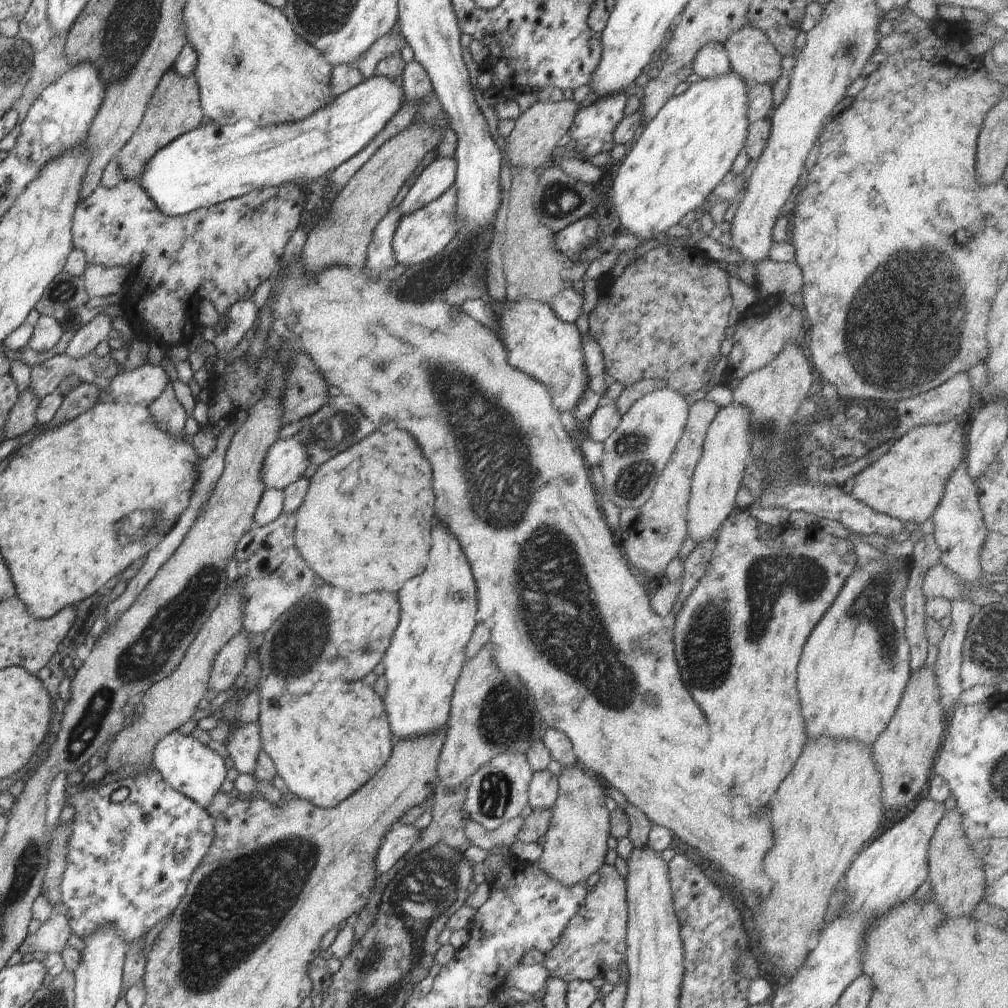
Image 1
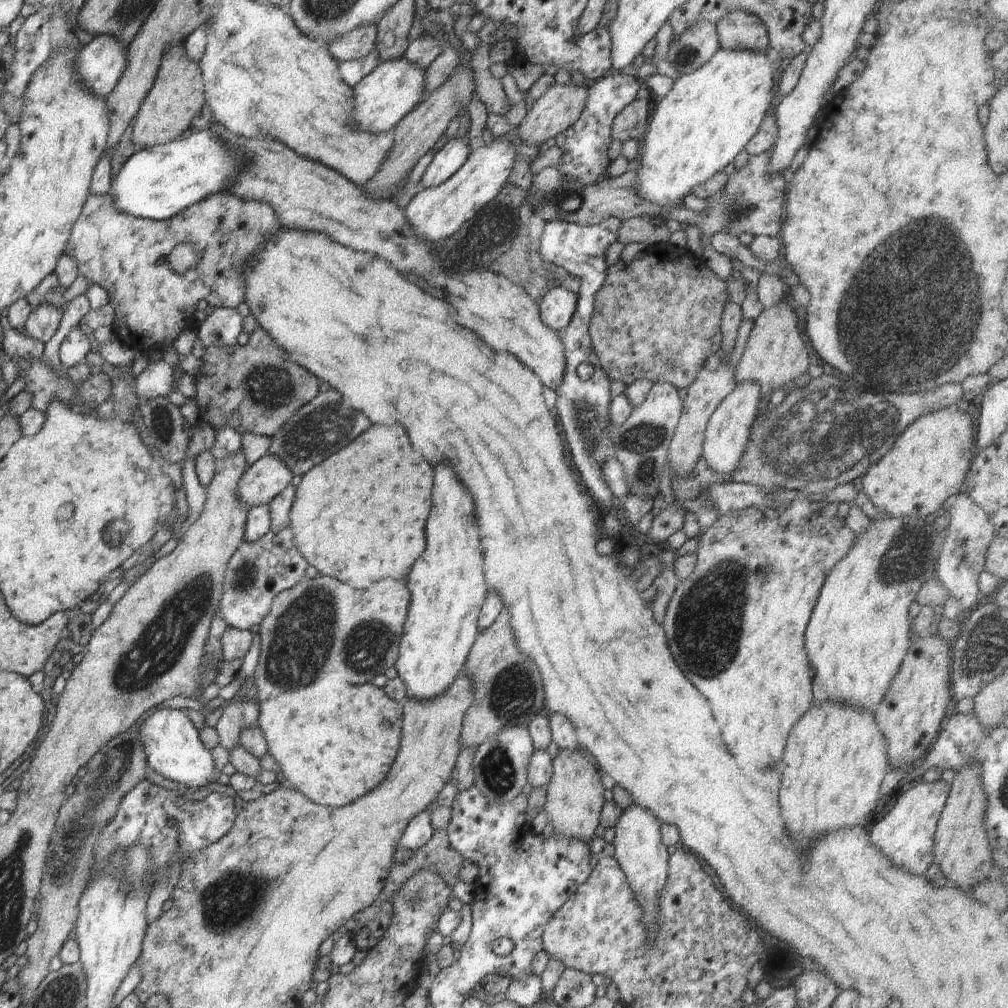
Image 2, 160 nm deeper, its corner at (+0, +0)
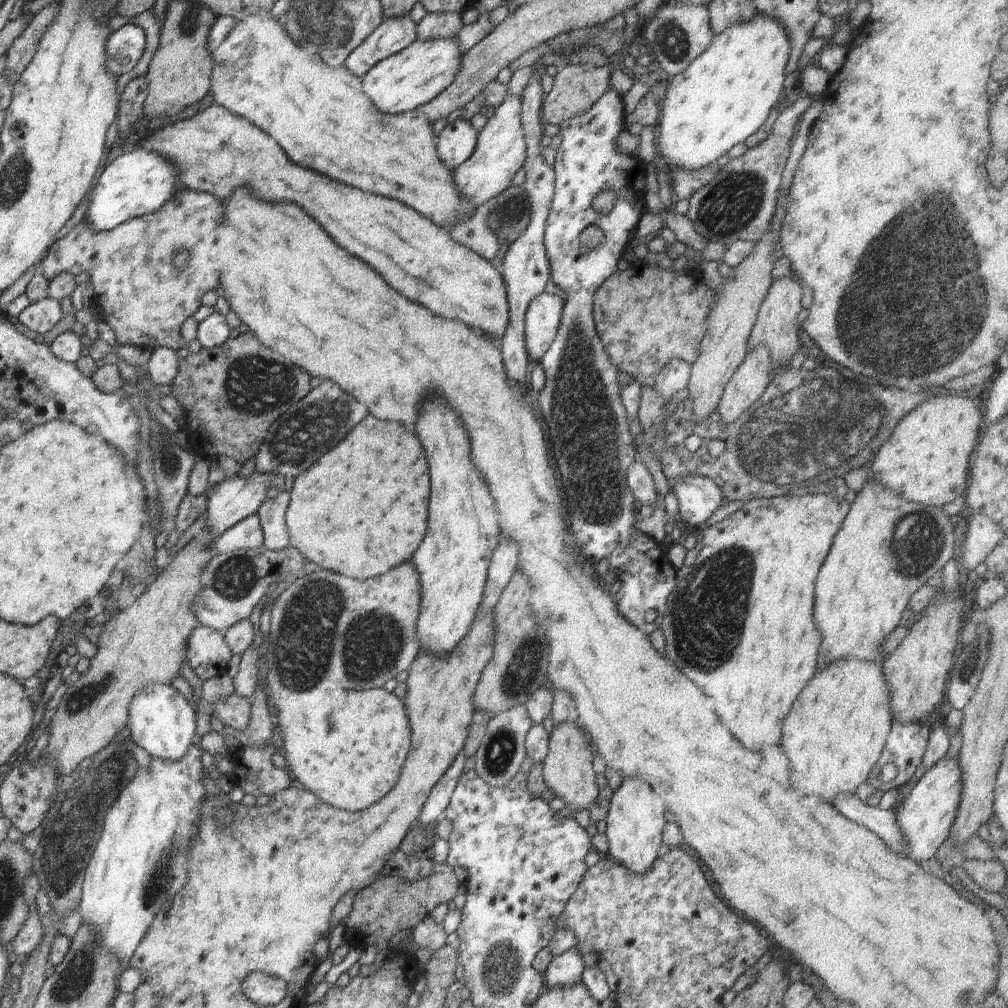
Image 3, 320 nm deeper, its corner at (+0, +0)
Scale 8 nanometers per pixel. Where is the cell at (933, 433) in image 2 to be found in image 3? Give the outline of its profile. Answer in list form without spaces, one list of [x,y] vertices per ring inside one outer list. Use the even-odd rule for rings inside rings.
[[[952,395],[930,398],[922,401],[913,411],[906,413],[893,428],[889,439],[880,447],[871,462],[873,478],[882,486],[896,494],[905,496],[909,501],[942,507],[967,490],[969,467],[980,432],[984,428],[985,418],[980,413],[979,405],[970,397]]]

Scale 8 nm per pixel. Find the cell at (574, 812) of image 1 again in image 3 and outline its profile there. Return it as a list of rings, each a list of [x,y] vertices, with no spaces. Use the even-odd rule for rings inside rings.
[[[572,723],[555,724],[549,734],[549,749],[543,760],[543,777],[545,783],[554,791],[555,796],[564,799],[566,806],[575,811],[588,810],[597,799],[599,787],[596,784],[596,773],[592,768],[592,759],[596,752],[592,742],[580,726]]]

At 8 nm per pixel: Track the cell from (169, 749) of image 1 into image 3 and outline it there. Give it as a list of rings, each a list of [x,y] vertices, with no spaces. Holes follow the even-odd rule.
[[[152,683],[133,696],[129,704],[131,740],[150,756],[167,761],[180,760],[193,743],[196,734],[196,715],[193,706],[172,685]]]

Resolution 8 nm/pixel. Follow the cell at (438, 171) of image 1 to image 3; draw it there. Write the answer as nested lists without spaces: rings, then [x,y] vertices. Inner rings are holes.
[[[459,118],[454,122],[448,122],[436,137],[435,150],[439,159],[447,167],[456,170],[472,156],[478,135],[479,132],[466,119]]]

